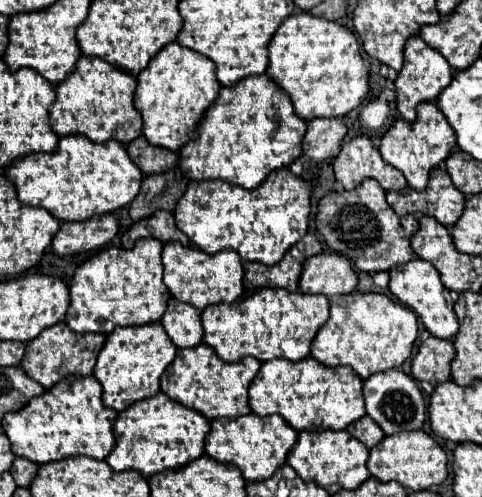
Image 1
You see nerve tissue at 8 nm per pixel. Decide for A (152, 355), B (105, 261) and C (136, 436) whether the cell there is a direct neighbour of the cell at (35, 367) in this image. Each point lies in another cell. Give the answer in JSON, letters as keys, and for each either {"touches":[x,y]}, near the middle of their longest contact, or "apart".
{"A":{"touches":[99,354]},"B":{"touches":[82,332]},"C":"apart"}

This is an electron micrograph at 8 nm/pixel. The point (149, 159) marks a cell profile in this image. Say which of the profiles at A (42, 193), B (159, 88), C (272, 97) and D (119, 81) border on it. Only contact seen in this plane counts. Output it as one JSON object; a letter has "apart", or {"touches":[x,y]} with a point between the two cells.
{"A":{"touches":[133,161]},"B":{"touches":[158,145]},"C":{"touches":[178,159]},"D":{"touches":[134,139]}}

